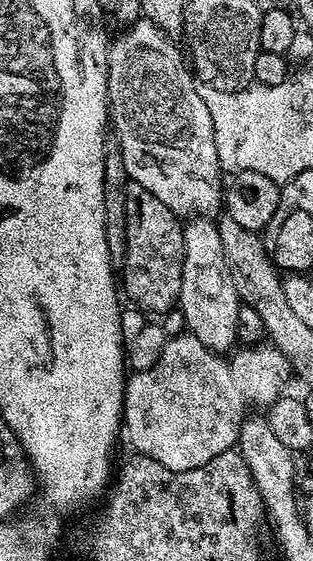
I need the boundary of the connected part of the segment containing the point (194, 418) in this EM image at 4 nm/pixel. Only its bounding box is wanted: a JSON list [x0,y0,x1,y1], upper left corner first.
[122,333,292,472]

